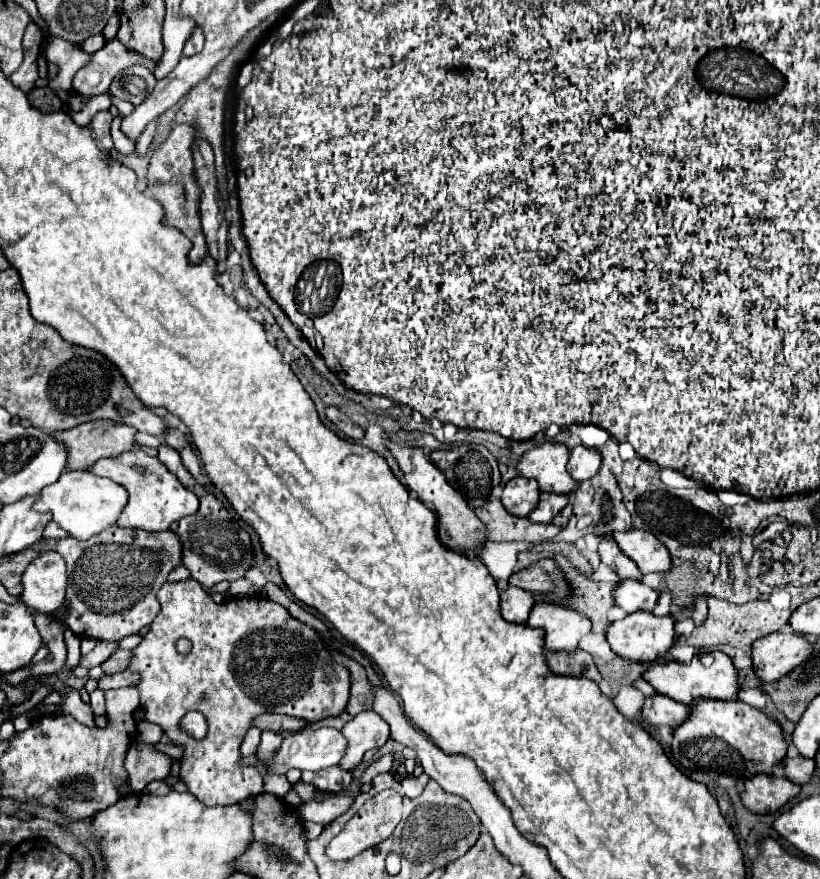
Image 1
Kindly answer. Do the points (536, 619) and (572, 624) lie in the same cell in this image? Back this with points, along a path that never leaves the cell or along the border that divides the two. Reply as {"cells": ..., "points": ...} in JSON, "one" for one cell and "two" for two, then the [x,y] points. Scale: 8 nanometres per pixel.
{"cells":"one","points":[[554,623]]}

